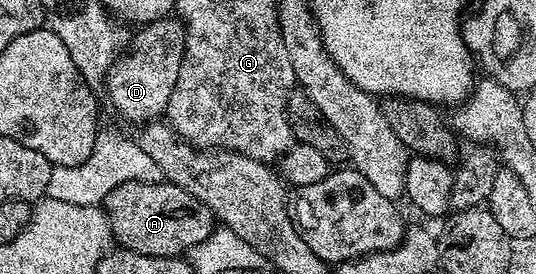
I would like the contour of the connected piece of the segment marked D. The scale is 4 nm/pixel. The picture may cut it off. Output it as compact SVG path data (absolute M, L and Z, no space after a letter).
M169 16L141 25L137 30L140 31L134 34L131 49L121 53L108 69L106 91L113 108L126 121L147 124L159 119L170 104L170 92L174 92L184 59L184 28L179 17Z

